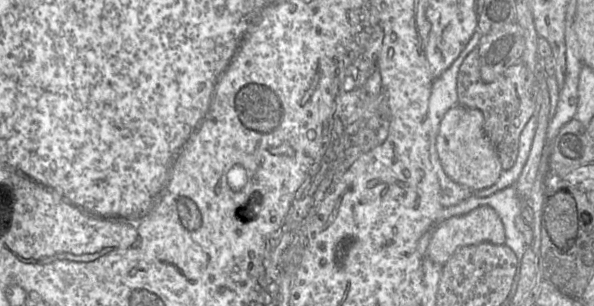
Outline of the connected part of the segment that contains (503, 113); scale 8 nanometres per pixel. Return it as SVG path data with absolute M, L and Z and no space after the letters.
M475 47L459 67L457 97L459 105L482 112L484 131L496 148L502 169L510 169L518 155L520 134L535 113L534 74L519 61L508 67L495 81L485 83L481 78L479 54Z

